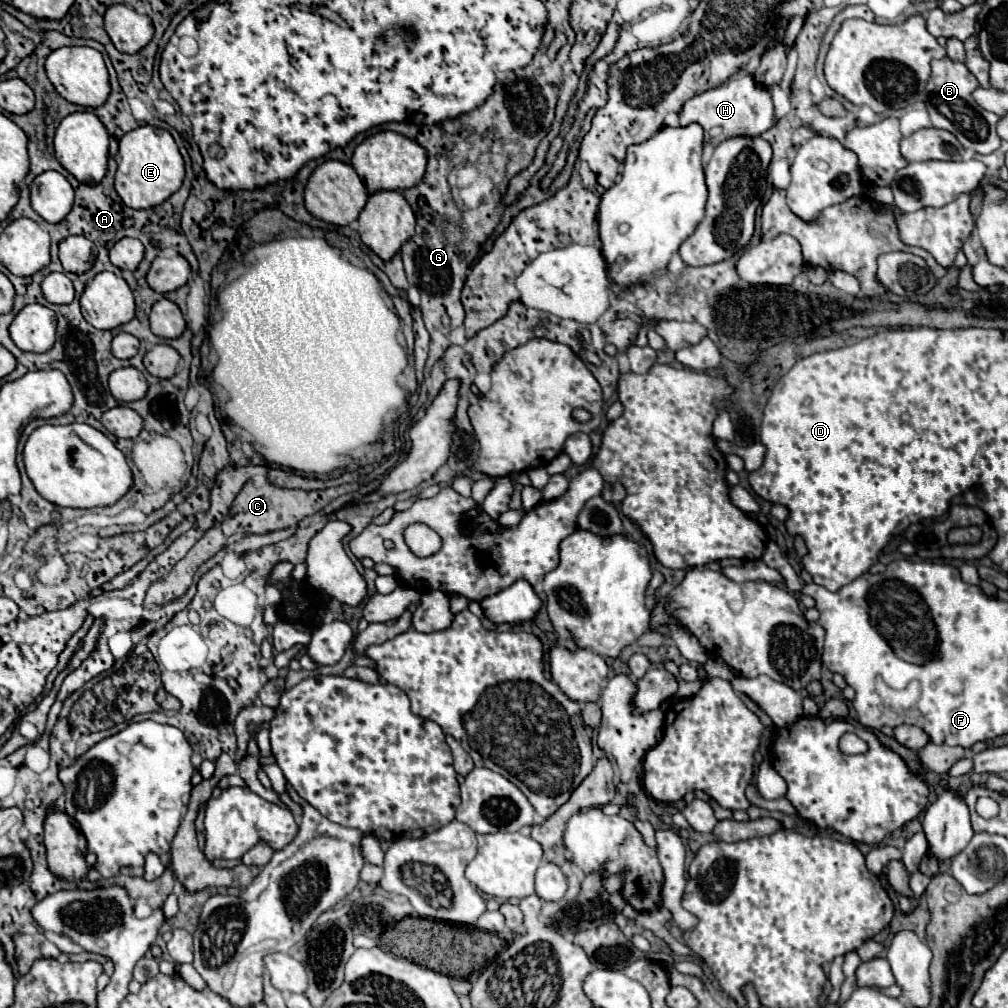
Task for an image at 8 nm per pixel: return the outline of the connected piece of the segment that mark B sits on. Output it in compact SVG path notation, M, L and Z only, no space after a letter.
M944 56L942 60L932 62L932 76L926 84L926 94L928 94L926 106L930 110L928 114L930 114L934 128L944 128L944 130L952 132L964 148L970 148L980 154L990 154L990 152L998 150L998 146L1000 146L1000 136L996 134L996 122L1000 118L988 110L982 110L972 100L972 90L976 86L978 86L978 80L966 68L964 62L950 60L948 56Z

